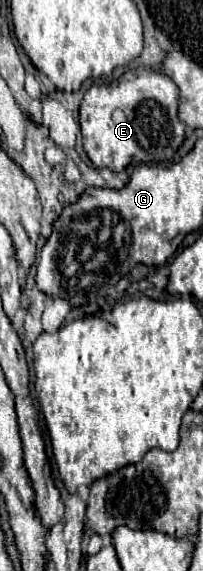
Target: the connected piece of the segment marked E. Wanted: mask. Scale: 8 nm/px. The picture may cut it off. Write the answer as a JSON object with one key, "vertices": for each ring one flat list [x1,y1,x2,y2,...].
{"vertices":[[154,69,128,71,126,75,120,77,118,83,90,87,80,105,80,127,86,155,98,169,108,167,112,171,124,171,133,160,136,163,152,163,152,165,170,161,182,147,186,137,186,125,178,117,178,101,180,89,176,89,174,81,168,75]]}

